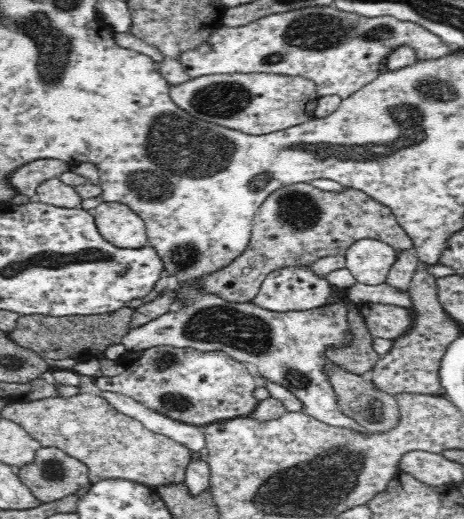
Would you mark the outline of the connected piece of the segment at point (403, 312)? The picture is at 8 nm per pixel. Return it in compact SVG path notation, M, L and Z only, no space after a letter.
M383 303L357 304L369 333L381 339L399 339L413 325L413 310Z

